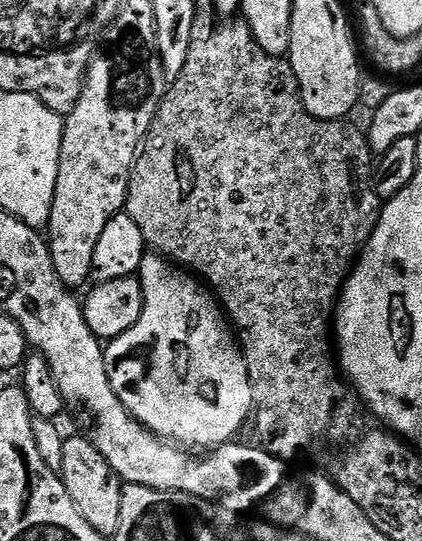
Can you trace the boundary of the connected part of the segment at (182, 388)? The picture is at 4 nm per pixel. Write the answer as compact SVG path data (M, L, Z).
M147 252L142 257L142 263L140 264L136 277L142 289L140 320L136 320L136 324L132 324L132 328L128 328L128 332L109 339L108 345L105 347L108 380L112 384L112 392L116 392L116 396L120 396L124 408L128 408L128 412L141 426L147 426L159 438L165 438L175 444L181 444L186 448L199 446L202 449L199 451L202 452L209 452L215 446L223 446L225 442L237 439L239 437L238 429L245 422L247 425L248 419L251 417L254 409L252 384L248 376L248 364L246 363L245 356L242 354L241 345L217 297L193 273L187 272L183 267L171 262L170 259L163 258L161 254L155 254L153 252Z

